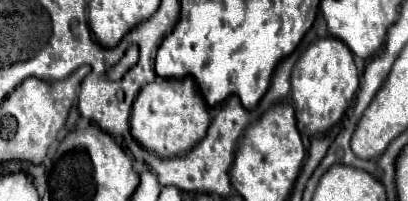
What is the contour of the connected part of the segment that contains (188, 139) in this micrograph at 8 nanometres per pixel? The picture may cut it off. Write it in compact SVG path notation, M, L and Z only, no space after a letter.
M157 77L153 83L145 85L139 95L137 103L133 103L133 113L131 113L131 135L133 139L153 151L159 157L171 159L185 155L203 139L207 133L207 127L211 123L209 109L199 95L193 79L161 79Z

